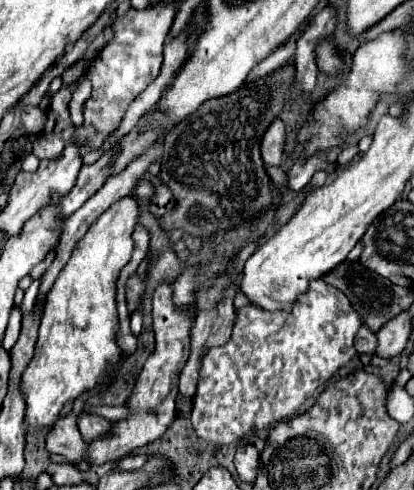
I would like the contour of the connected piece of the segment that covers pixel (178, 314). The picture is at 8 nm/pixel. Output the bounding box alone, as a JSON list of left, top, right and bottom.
[88,280,194,464]

